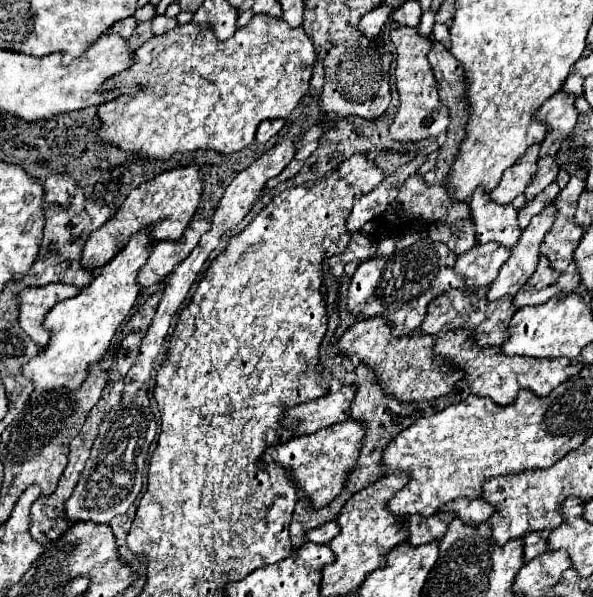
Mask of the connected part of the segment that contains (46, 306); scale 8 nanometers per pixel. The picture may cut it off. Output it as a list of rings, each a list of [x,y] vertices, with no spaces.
[[[49,284],[37,288],[25,288],[19,294],[19,324],[41,346],[49,344],[49,330],[43,328],[47,312],[61,300],[77,296],[79,290],[67,284]]]

